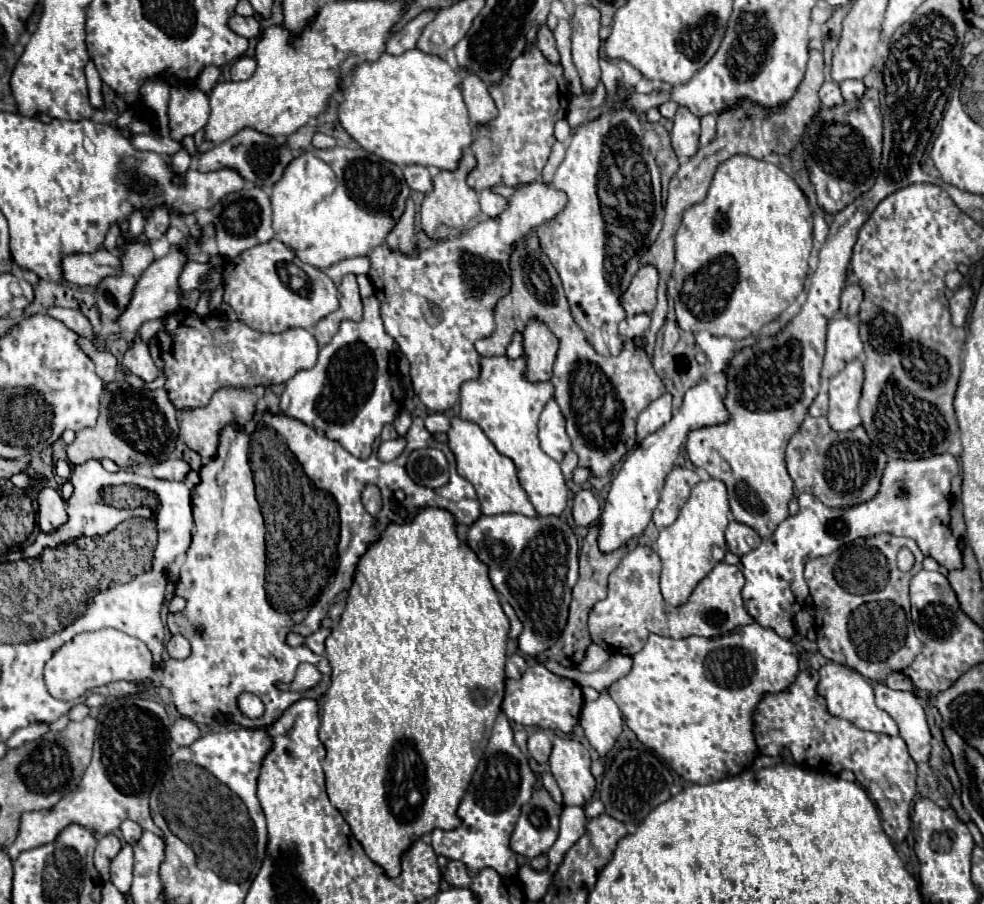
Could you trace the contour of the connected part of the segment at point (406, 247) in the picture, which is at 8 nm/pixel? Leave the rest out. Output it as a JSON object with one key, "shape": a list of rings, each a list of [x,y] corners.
{"shape":[[[408,198],[408,200],[406,200],[406,208],[404,208],[400,220],[396,222],[396,226],[392,228],[392,232],[388,234],[388,240],[386,240],[386,242],[388,242],[390,248],[400,248],[402,252],[416,252],[414,214],[416,214],[414,200]]]}

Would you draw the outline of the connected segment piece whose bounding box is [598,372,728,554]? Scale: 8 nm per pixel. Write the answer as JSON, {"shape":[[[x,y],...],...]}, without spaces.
{"shape":[[[722,372],[710,376],[704,384],[690,388],[684,396],[684,404],[680,406],[680,412],[674,414],[672,420],[668,424],[664,424],[660,430],[646,436],[638,444],[638,448],[634,448],[628,454],[622,468],[618,470],[618,474],[612,480],[612,486],[610,486],[610,492],[608,492],[608,498],[606,498],[606,504],[604,504],[600,522],[598,522],[600,524],[598,548],[604,554],[618,550],[624,542],[628,542],[630,538],[640,536],[644,532],[644,528],[650,524],[652,512],[660,500],[664,478],[674,468],[678,450],[686,442],[686,434],[694,428],[712,426],[712,424],[720,424],[720,422],[728,420],[728,412],[722,404],[724,394],[726,394],[726,380],[724,380]]]}

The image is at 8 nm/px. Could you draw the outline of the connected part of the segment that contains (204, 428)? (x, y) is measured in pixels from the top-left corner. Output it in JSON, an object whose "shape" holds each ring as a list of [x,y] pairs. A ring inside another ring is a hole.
{"shape":[[[254,386],[254,388],[220,388],[212,394],[208,406],[202,408],[184,408],[180,410],[178,424],[180,424],[180,438],[188,448],[198,452],[202,460],[210,460],[216,454],[218,448],[218,434],[220,428],[228,422],[238,422],[246,424],[252,418],[252,412],[256,412],[256,406],[260,398],[264,396],[264,386]]]}

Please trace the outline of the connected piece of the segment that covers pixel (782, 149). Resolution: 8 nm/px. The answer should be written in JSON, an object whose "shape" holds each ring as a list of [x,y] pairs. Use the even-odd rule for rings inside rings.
{"shape":[[[810,50],[808,70],[806,70],[806,76],[804,76],[802,84],[798,86],[796,94],[788,102],[780,104],[778,112],[772,112],[766,106],[760,106],[760,104],[756,104],[756,102],[752,102],[748,98],[742,98],[732,108],[728,108],[728,110],[718,114],[716,138],[708,146],[700,148],[686,162],[682,160],[680,170],[670,180],[668,202],[666,202],[666,208],[664,208],[664,212],[666,212],[664,214],[664,228],[662,228],[658,240],[642,256],[642,264],[652,264],[660,272],[660,298],[658,298],[658,306],[652,312],[652,326],[646,332],[646,352],[648,352],[648,356],[652,356],[656,332],[664,324],[664,318],[666,318],[666,282],[668,282],[668,278],[672,274],[672,266],[674,266],[674,236],[676,236],[676,230],[678,230],[678,226],[682,222],[684,210],[694,206],[694,204],[698,204],[698,202],[702,202],[706,198],[706,192],[710,188],[712,176],[716,172],[716,166],[722,164],[724,160],[728,160],[730,156],[750,154],[754,158],[762,158],[766,154],[770,154],[770,152],[774,152],[774,154],[790,154],[792,152],[792,148],[802,140],[802,132],[804,132],[806,124],[820,110],[818,90],[820,90],[820,84],[824,82],[822,68],[824,68],[822,52],[820,50]]]}

